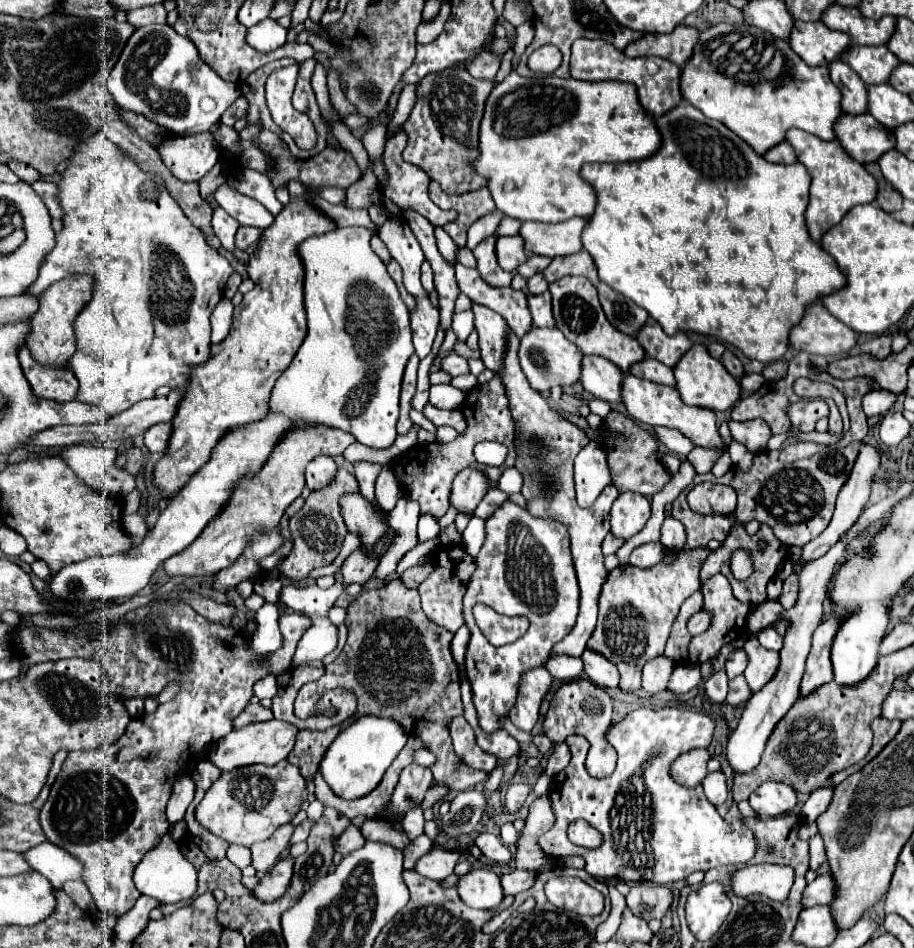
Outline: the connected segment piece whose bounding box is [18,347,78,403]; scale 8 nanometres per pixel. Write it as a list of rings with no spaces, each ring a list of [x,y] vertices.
[[[22,347],[18,357],[20,357],[24,377],[32,387],[34,399],[48,399],[56,403],[66,403],[76,399],[78,379],[70,369],[52,369],[36,363],[28,347]]]

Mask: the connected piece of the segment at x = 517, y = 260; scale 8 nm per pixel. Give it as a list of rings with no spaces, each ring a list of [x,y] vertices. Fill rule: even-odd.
[[[520,235],[500,237],[496,243],[496,255],[498,255],[498,263],[500,263],[500,267],[504,267],[504,271],[516,271],[516,267],[528,259],[528,255],[524,251],[524,239]]]

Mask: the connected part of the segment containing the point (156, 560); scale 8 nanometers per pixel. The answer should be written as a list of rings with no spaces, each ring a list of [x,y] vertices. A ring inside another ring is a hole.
[[[344,227],[310,237],[300,245],[300,257],[306,269],[304,293],[308,335],[290,367],[276,381],[266,419],[232,427],[224,439],[218,441],[218,445],[212,449],[210,461],[196,471],[186,487],[182,487],[168,501],[168,507],[160,513],[154,529],[146,535],[142,545],[134,547],[126,555],[92,557],[72,563],[52,577],[50,591],[56,597],[70,603],[88,603],[136,595],[150,581],[160,563],[186,549],[204,531],[204,527],[216,515],[220,515],[220,511],[232,499],[238,481],[254,477],[280,439],[296,427],[326,425],[342,429],[352,433],[362,445],[374,449],[386,449],[394,443],[402,375],[410,355],[414,353],[414,345],[408,309],[404,307],[400,293],[386,271],[386,265],[370,249],[372,235],[374,231],[368,227]],[[372,283],[380,285],[388,297],[394,325],[390,323],[386,297]],[[376,347],[378,351],[372,353]]]

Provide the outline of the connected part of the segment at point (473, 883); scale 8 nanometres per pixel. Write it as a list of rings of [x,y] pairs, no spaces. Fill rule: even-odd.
[[[474,869],[458,879],[458,891],[464,903],[476,909],[494,909],[504,899],[500,877],[488,869]]]

